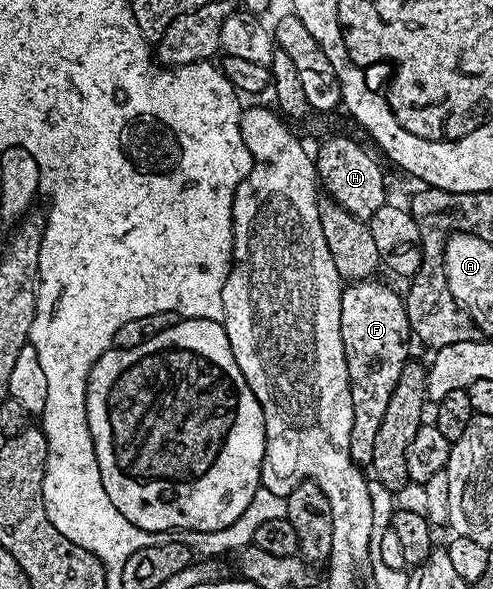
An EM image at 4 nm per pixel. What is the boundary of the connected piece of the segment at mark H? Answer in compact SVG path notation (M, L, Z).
M334 135L318 147L313 156L314 168L318 170L318 182L325 194L339 203L352 217L370 220L376 209L387 206L386 175L382 167L357 143L346 135Z

